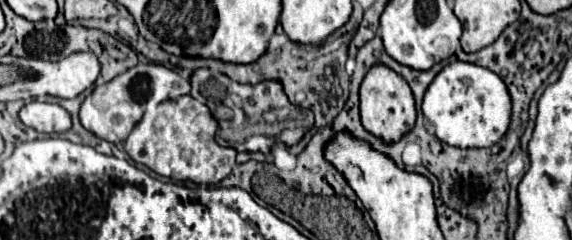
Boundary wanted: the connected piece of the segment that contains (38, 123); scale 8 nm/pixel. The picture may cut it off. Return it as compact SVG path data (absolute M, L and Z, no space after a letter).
M30 101L20 111L18 117L24 125L36 129L38 133L64 133L70 129L72 121L66 109L56 103L46 101Z

